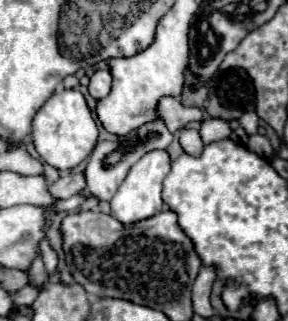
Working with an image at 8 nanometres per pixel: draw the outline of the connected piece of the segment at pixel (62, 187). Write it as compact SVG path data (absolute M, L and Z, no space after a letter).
M72 174L58 178L54 184L48 186L48 192L52 194L54 200L66 200L76 192L80 192L82 188L84 188L84 174Z

